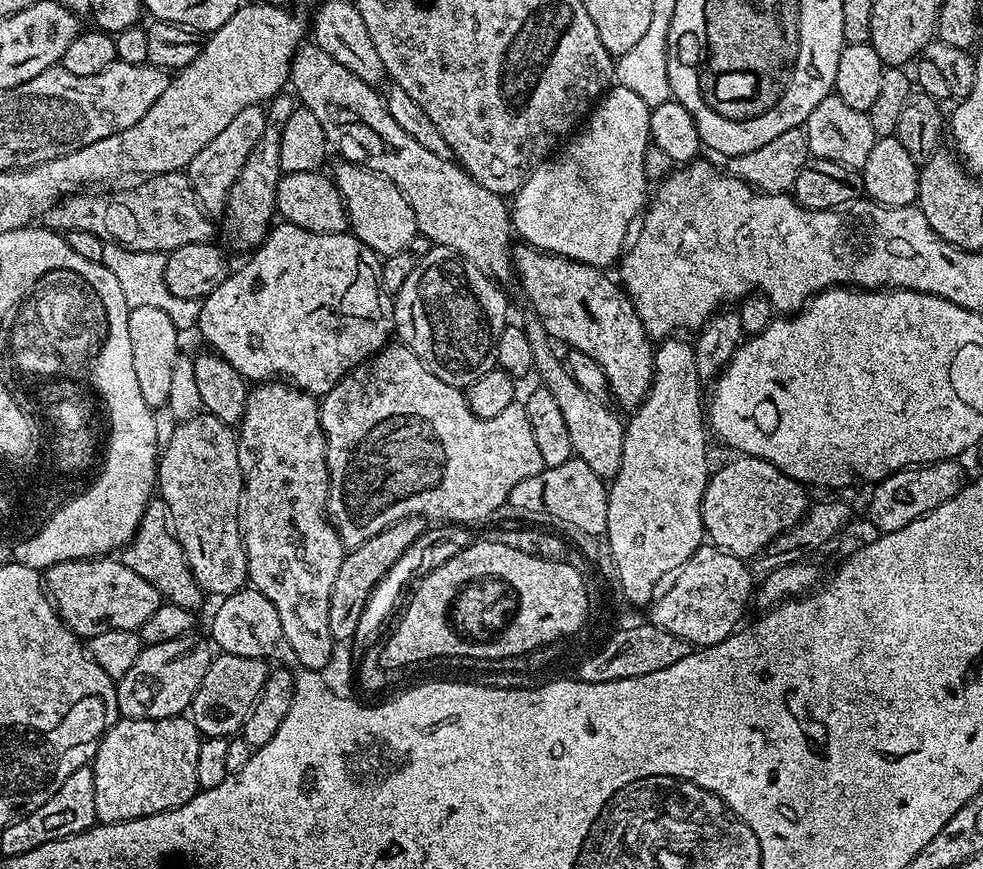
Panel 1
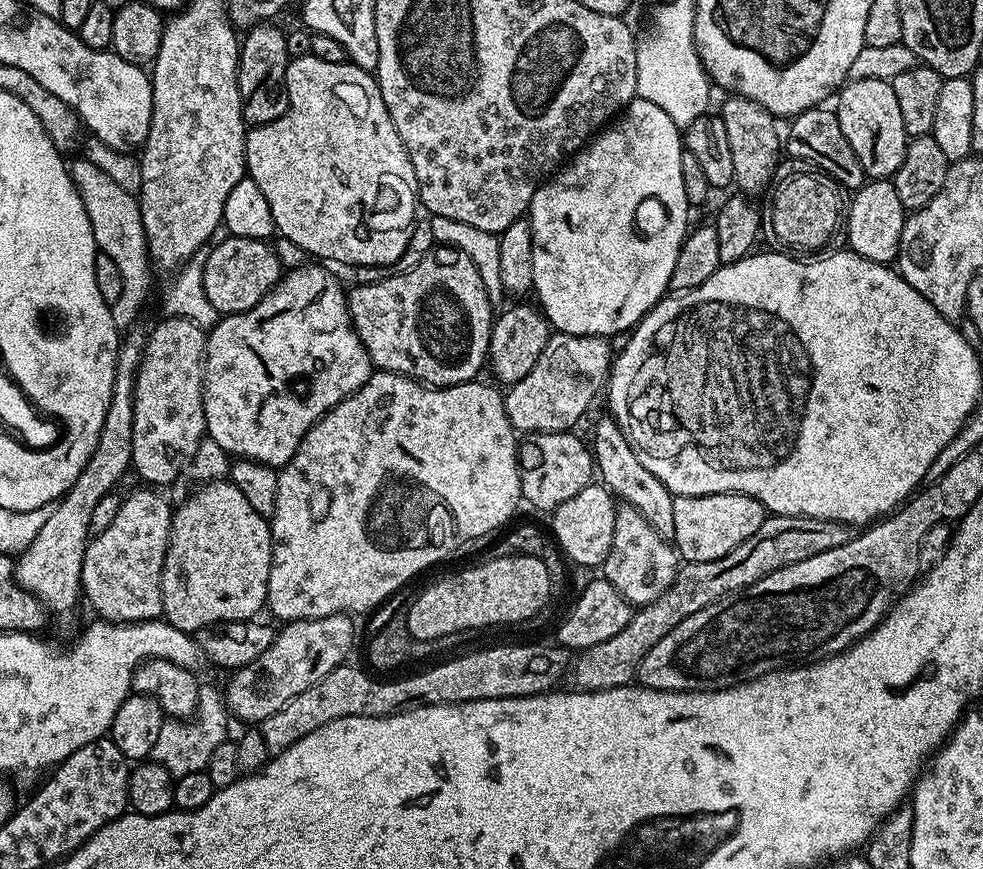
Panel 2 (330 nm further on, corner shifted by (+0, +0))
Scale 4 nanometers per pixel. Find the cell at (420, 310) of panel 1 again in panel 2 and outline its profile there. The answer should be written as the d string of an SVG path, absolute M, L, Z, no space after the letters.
M451 246L433 248L433 252L425 260L418 261L409 272L401 276L400 273L393 274L390 278L367 285L360 296L360 305L357 308L355 305L351 313L377 369L402 372L428 386L466 384L475 381L480 367L485 367L494 323L494 300L466 253Z

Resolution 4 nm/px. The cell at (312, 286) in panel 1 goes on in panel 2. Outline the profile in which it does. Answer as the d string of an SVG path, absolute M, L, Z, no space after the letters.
M316 262L293 267L258 306L217 319L207 333L206 436L233 457L283 468L317 420L372 376L372 358L354 327L344 288L319 266L324 267Z

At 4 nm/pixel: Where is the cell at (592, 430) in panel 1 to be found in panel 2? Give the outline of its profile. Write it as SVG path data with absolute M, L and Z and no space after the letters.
M621 503L614 518L614 542L602 565L603 579L610 581L633 606L654 602L676 583L678 553L665 537L650 526L644 515L633 504Z

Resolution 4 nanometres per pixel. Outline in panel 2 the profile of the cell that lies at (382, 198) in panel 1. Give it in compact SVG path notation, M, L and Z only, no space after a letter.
M300 54L298 58L289 59L283 69L282 78L288 86L288 113L275 120L273 124L256 126L246 136L246 172L251 180L259 185L260 189L268 196L272 203L272 215L276 217L279 235L285 241L296 242L301 250L312 258L324 260L337 260L340 264L363 266L365 268L378 268L381 266L395 265L395 260L404 256L408 248L408 239L411 238L412 219L418 212L418 189L414 166L408 157L406 146L386 110L386 102L380 93L377 77L371 71L360 68L357 64L345 62L331 64L322 62L322 58L311 54Z

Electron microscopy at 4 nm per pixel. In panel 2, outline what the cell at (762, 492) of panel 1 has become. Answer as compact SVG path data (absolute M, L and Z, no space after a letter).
M719 492L709 496L673 496L674 534L671 539L681 561L710 562L730 554L734 546L742 546L746 538L758 534L766 519L763 504L743 492Z

